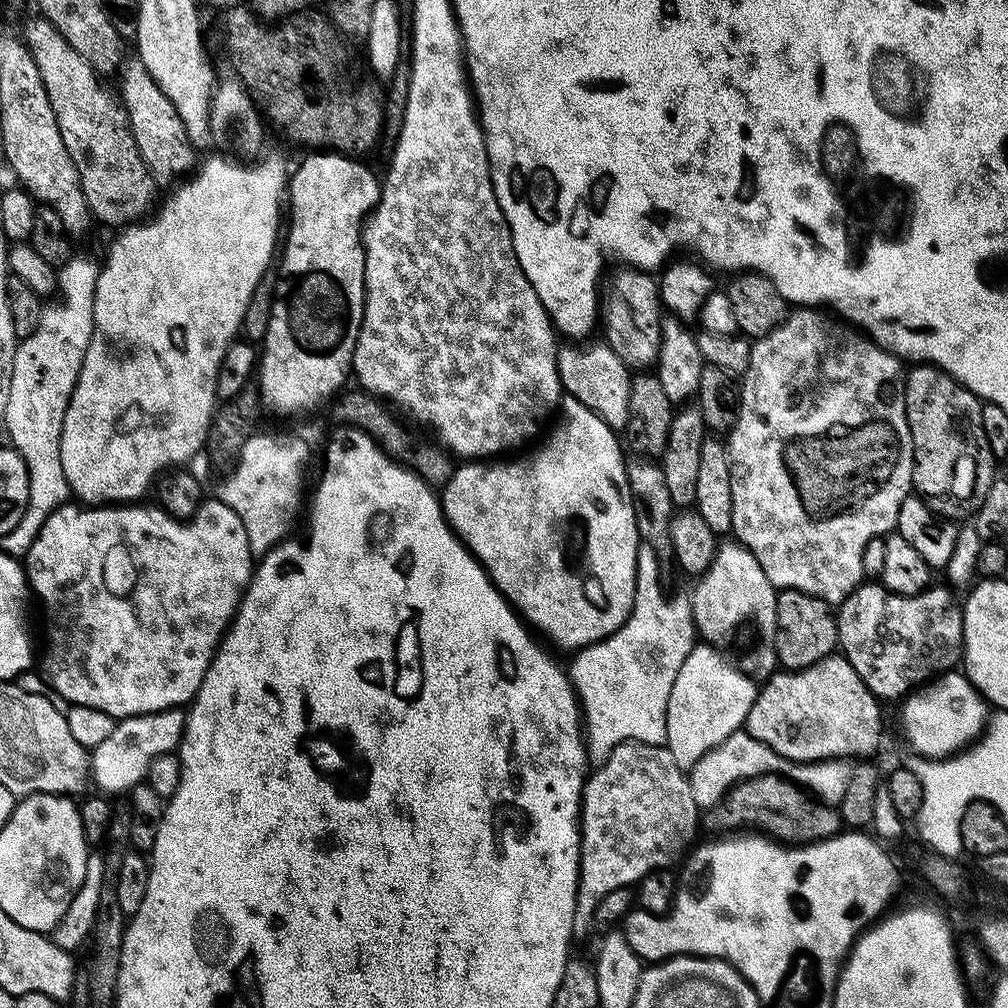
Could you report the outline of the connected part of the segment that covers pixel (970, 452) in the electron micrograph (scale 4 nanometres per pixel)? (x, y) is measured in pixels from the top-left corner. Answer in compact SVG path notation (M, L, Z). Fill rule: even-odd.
M920 362L909 368L912 369L907 369L904 377L904 405L914 446L912 487L932 512L944 519L957 522L962 522L964 518L971 519L982 498L986 498L986 490L990 490L992 481L998 476L997 457L992 455L990 442L986 442L986 430L982 430L982 401L935 364Z

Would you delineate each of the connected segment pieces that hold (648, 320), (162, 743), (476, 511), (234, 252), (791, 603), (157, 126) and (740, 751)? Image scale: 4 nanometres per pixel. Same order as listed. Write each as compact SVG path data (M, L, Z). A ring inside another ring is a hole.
M627 266L612 280L612 289L607 289L602 304L603 339L612 347L614 354L622 358L632 370L648 370L657 363L660 348L660 325L662 305L658 291L658 280L647 271Z
M178 708L165 712L155 712L145 716L127 716L117 723L114 734L110 738L98 742L98 746L90 752L90 780L97 784L99 791L131 793L137 784L147 777L148 764L154 758L175 753L184 737L185 713Z
M565 395L560 401L558 419L555 421L556 429L543 437L544 445L533 450L529 456L520 456L517 460L500 458L495 462L464 462L453 471L450 482L446 482L439 493L440 506L444 509L444 519L465 545L469 552L475 556L476 561L484 567L484 571L492 580L504 599L516 609L529 629L535 630L541 637L548 636L549 645L557 644L560 648L579 650L588 644L596 644L623 626L626 618L634 606L636 593L636 555L642 543L638 534L638 526L634 518L634 506L628 493L628 479L626 478L626 458L622 456L622 440L617 433L594 410L582 406L573 396Z
M212 156L203 164L204 161L187 179L177 183L169 191L173 192L165 198L164 205L162 200L159 207L151 213L150 218L127 225L117 235L121 236L109 246L108 257L105 258L104 264L102 260L94 290L94 326L90 346L86 350L84 365L78 374L78 382L68 403L60 439L60 457L62 470L66 474L68 491L81 505L99 506L143 501L147 497L144 495L147 492L149 495L153 491L161 473L165 470L179 469L187 465L184 463L194 459L199 452L201 455L202 449L207 445L208 429L212 426L214 413L218 407L216 383L222 358L233 340L237 339L244 323L247 306L250 305L251 295L254 294L264 272L272 264L272 251L277 251L276 232L282 228L280 199L282 201L285 199L290 177L290 168L288 170L284 165L283 158L268 156L261 164L248 165L239 164L236 160L227 160L224 156Z
M793 588L777 591L776 659L781 669L797 672L814 666L822 658L837 651L836 617L833 605L822 598L799 592Z
M139 58L129 59L123 65L119 76L118 96L124 111L128 114L128 128L132 131L132 137L138 146L138 154L142 154L142 162L146 162L157 185L175 185L181 177L197 167L198 152L192 147L186 134L186 126L182 126L182 118L178 118L178 110L174 110L174 102L170 102L170 98L162 94L158 82L154 82L154 78L150 76Z
M741 730L730 734L726 742L705 754L690 769L687 778L690 782L690 794L694 794L694 802L701 810L714 807L738 782L766 774L774 774L794 782L805 792L815 796L821 804L838 806L846 795L852 769L853 765L847 759L815 760L809 764L787 760L782 758L782 754L770 750L770 746L766 746L764 742L758 742L758 738L751 736L747 730Z

